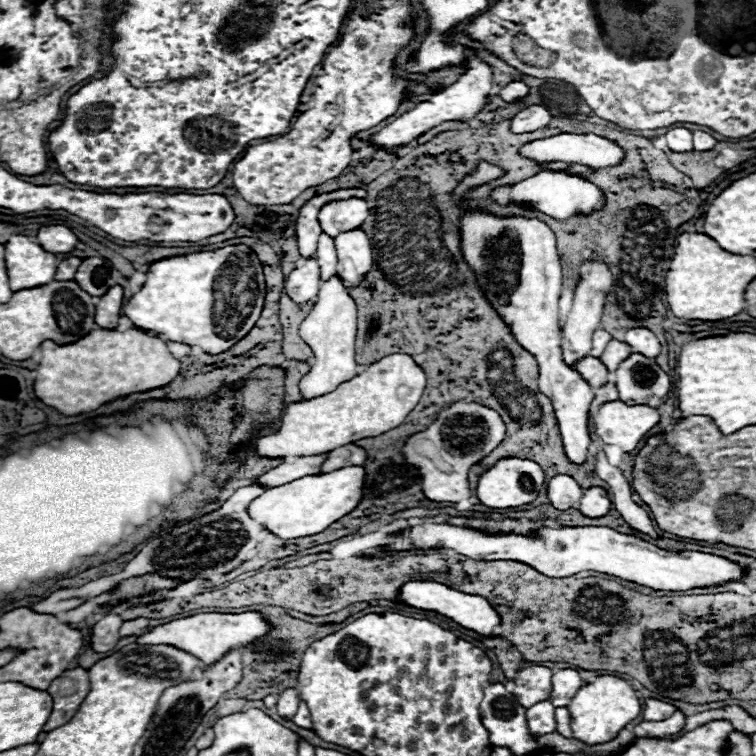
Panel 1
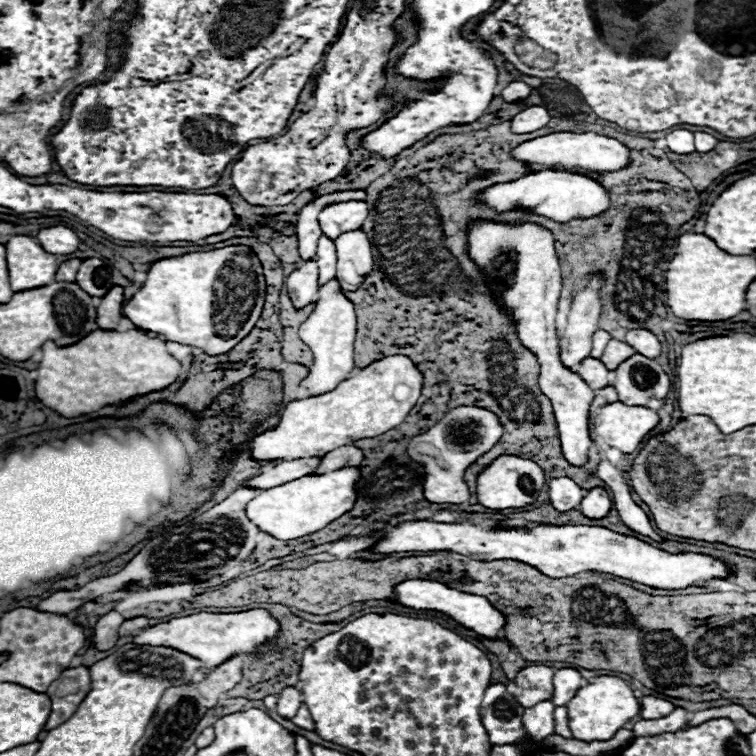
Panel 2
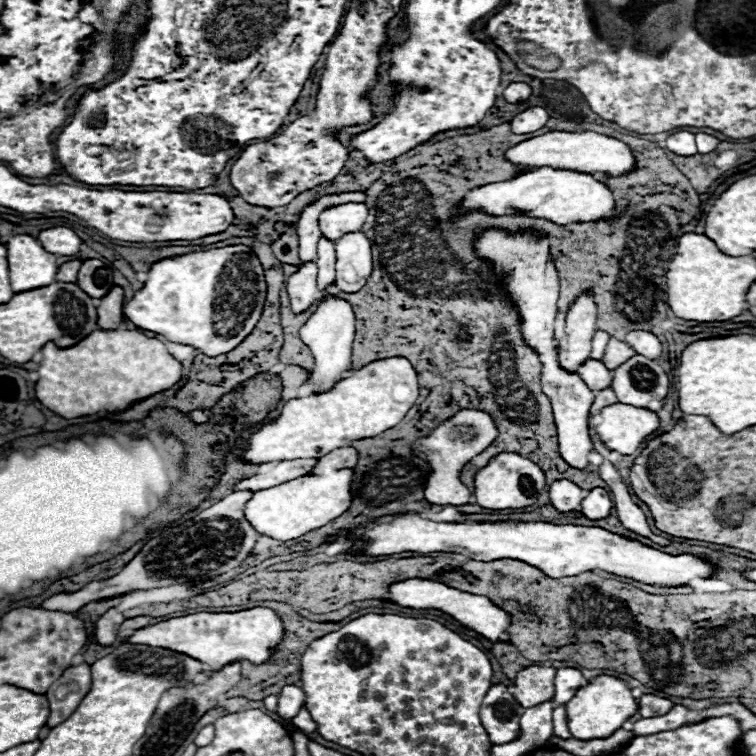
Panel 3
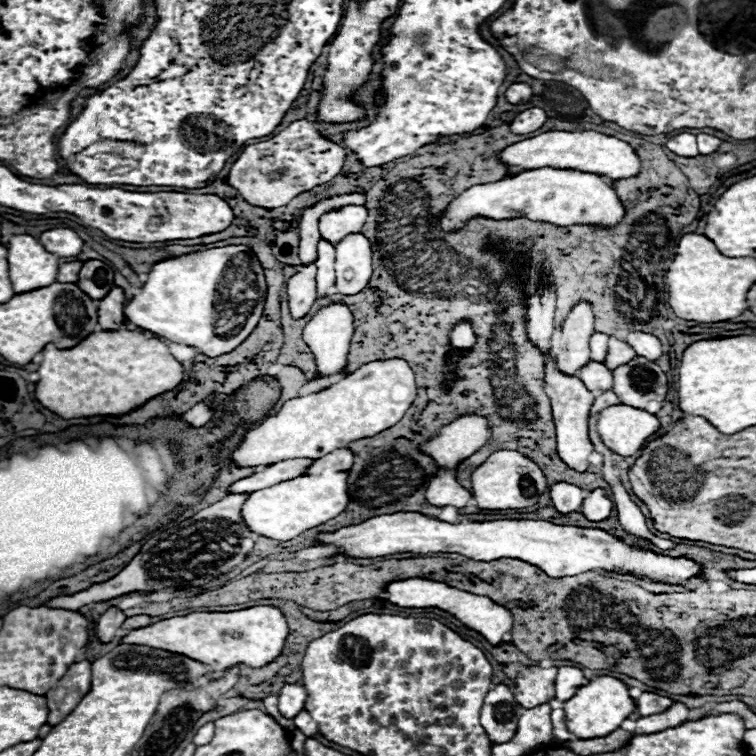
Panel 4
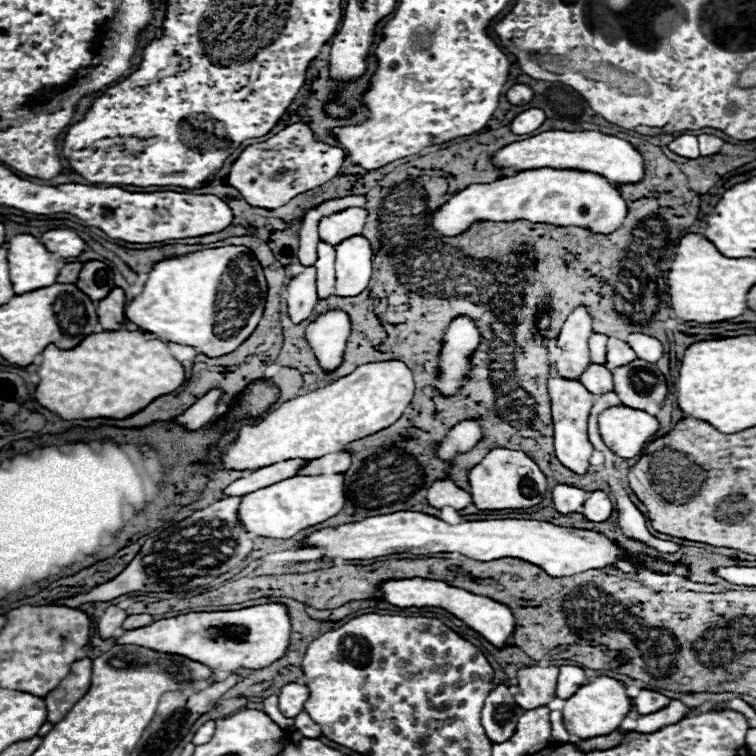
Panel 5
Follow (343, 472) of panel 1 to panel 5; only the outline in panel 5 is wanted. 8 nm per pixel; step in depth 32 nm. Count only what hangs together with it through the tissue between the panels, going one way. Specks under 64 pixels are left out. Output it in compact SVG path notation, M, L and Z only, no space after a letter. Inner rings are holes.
M344 474L330 476L294 476L290 480L280 480L268 488L260 488L242 496L240 524L254 536L264 538L290 538L300 530L324 522L340 512L344 506Z

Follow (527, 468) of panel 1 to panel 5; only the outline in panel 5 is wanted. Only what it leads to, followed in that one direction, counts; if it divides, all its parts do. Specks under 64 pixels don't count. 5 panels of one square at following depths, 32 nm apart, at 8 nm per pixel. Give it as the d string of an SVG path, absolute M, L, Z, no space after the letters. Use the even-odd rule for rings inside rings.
M494 448L490 450L480 464L476 464L470 474L470 494L478 510L506 510L506 508L532 508L542 502L542 496L548 490L546 476L538 464L520 450Z

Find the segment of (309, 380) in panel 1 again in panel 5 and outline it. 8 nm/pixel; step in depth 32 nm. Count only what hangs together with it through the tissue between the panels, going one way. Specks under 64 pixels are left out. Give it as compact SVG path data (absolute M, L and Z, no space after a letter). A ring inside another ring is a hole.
M330 310L308 324L306 340L314 348L322 368L332 370L342 362L344 340L348 338L348 334L350 320L342 310Z

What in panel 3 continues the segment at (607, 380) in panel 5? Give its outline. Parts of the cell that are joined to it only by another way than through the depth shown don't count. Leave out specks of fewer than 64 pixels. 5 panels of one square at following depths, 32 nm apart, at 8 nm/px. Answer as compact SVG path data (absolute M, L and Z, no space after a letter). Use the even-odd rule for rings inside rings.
M586 360L578 368L578 376L588 384L592 390L610 388L612 384L612 370L608 370L600 360Z

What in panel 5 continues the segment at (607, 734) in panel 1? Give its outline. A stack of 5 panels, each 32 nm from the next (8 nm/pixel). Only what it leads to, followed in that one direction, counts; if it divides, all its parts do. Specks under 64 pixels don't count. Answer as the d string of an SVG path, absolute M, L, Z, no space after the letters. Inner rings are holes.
M600 676L600 678L592 680L590 684L580 686L578 692L566 700L566 704L562 708L562 718L564 718L564 726L566 726L568 734L572 734L580 740L588 740L588 738L606 736L606 734L618 730L620 722L628 714L630 706L632 706L632 702L626 696L624 684L614 678Z

